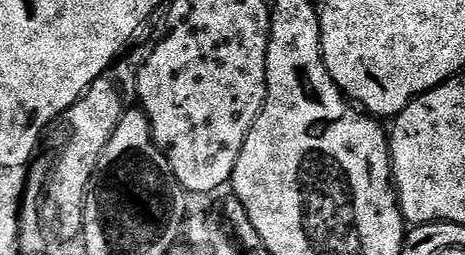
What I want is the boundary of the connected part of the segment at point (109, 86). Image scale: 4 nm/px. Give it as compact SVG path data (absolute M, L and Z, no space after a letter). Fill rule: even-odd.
M121 57L107 67L101 75L88 86L84 95L66 113L68 136L60 147L60 160L50 167L46 179L46 190L42 195L42 221L53 236L60 239L81 238L84 229L84 206L88 187L96 172L102 149L110 145L118 121L137 102L136 73L137 60Z

